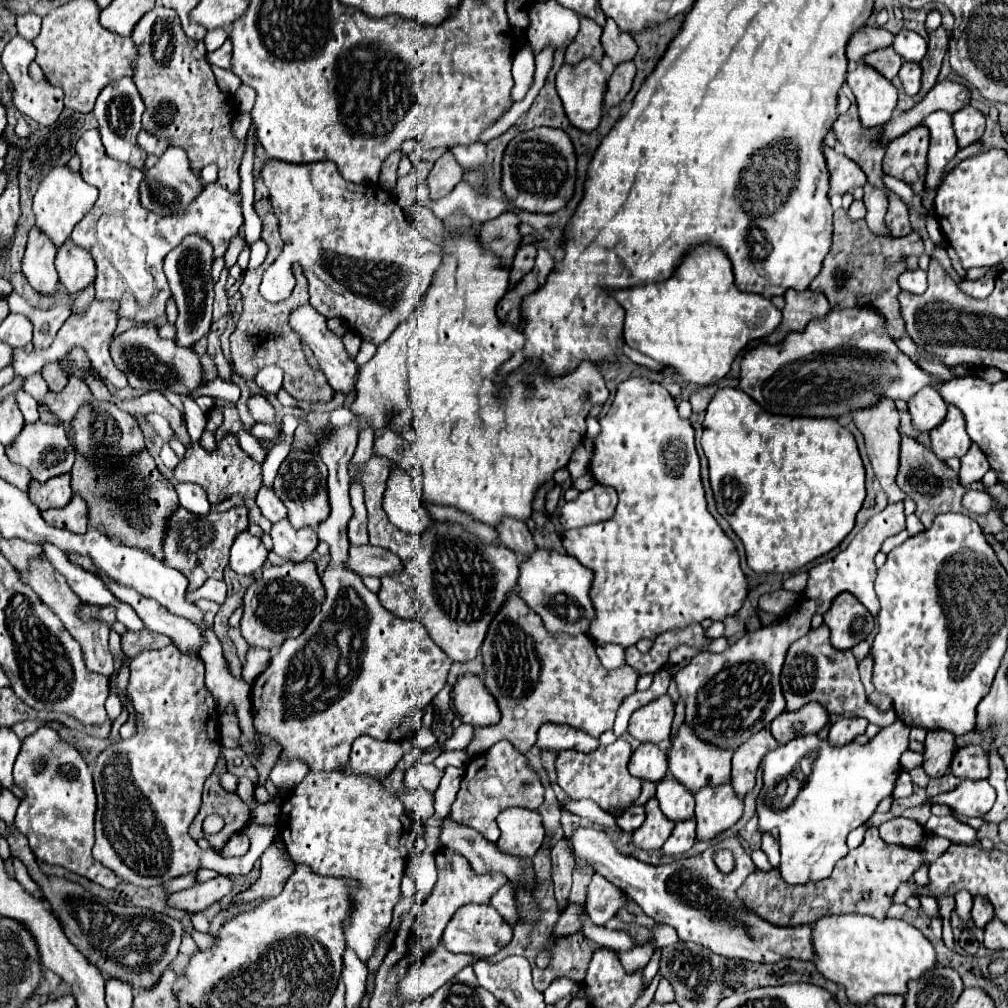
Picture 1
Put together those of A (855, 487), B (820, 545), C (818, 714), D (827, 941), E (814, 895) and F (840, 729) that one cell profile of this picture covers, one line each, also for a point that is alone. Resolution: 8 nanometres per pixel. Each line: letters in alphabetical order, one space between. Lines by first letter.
A B
C
D
E
F

